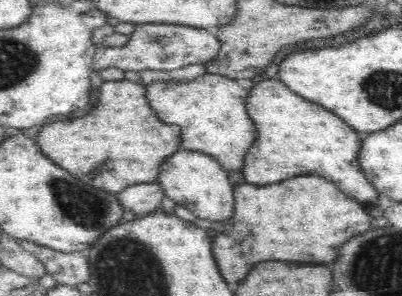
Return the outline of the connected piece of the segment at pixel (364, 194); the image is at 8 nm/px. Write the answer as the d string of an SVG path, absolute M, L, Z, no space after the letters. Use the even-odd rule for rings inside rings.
M279 78L255 82L248 91L245 108L254 123L256 138L240 170L245 183L266 186L291 176L317 175L333 182L357 202L377 206L379 195L359 166L362 139L357 131L333 112L289 90Z

